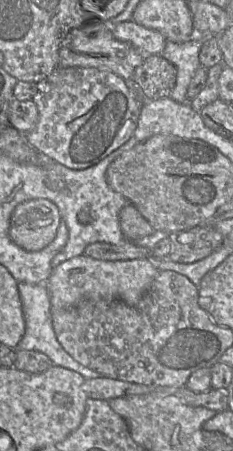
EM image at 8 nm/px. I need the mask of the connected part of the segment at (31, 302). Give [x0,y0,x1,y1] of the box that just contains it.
[16,283,105,379]

